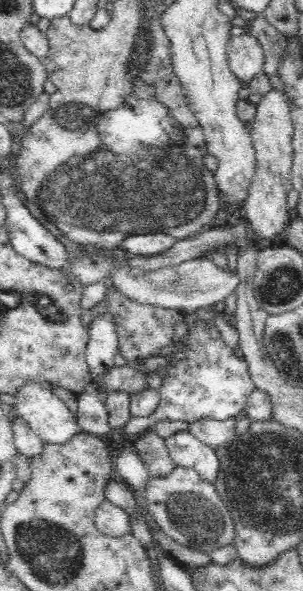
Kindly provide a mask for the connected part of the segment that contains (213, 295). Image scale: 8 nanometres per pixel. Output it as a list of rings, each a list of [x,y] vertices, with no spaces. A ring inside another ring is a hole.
[[[202,256],[191,261],[185,261],[181,265],[167,267],[158,271],[143,272],[122,268],[118,270],[111,283],[115,284],[125,296],[129,296],[144,304],[155,305],[160,308],[177,308],[194,312],[198,307],[208,307],[219,303],[235,289],[239,277],[232,275],[228,270],[221,270],[213,264],[211,259]]]

